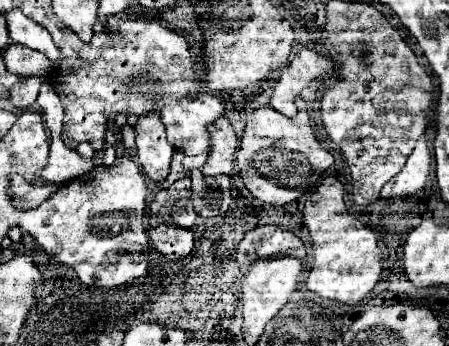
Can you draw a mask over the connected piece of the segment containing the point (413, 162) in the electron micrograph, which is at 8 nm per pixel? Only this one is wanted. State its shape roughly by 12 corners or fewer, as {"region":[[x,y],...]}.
{"region":[[427,137],[405,167],[381,189],[381,197],[405,197],[423,189],[431,167]]}

